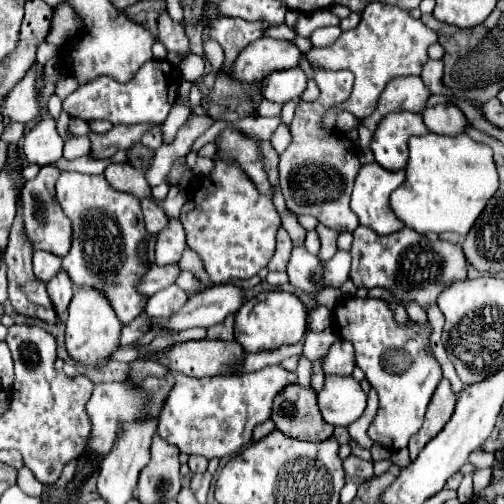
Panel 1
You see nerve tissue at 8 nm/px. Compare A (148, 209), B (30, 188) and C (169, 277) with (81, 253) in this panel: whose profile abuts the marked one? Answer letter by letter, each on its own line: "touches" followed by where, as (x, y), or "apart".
A: touches (143, 218)
B: touches (64, 215)
C: touches (139, 282)

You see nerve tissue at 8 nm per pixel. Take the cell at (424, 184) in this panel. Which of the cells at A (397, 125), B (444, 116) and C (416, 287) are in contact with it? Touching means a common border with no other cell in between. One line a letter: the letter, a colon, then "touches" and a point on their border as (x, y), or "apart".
A: touches (408, 146)
B: touches (447, 135)
C: touches (415, 230)

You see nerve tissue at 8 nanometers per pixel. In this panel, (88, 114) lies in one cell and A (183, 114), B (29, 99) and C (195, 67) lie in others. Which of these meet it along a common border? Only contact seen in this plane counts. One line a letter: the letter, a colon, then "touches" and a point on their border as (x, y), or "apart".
A: touches (168, 113)
B: apart
C: touches (178, 72)

